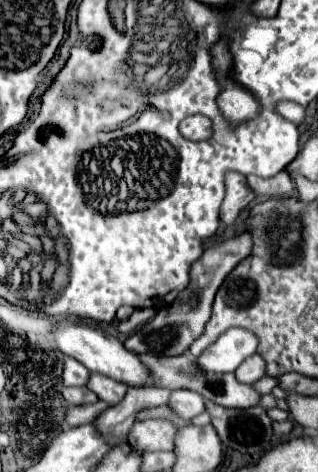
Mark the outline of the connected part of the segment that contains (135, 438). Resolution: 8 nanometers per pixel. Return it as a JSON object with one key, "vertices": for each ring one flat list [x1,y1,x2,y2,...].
{"vertices":[[164,419,136,421,128,433,128,443,138,453,172,451,176,427]]}

